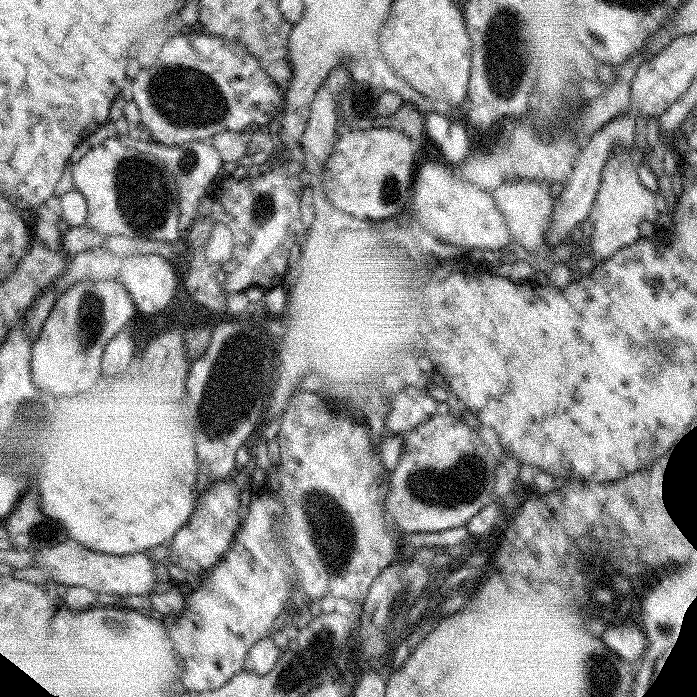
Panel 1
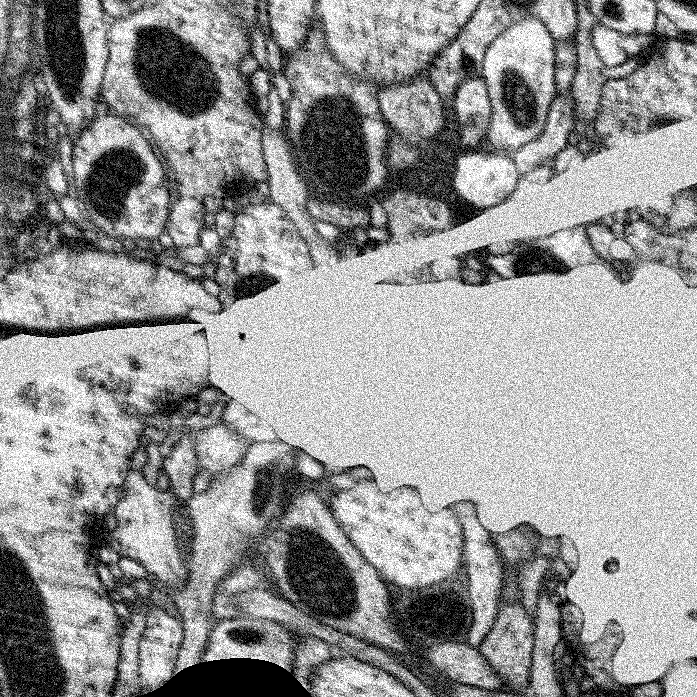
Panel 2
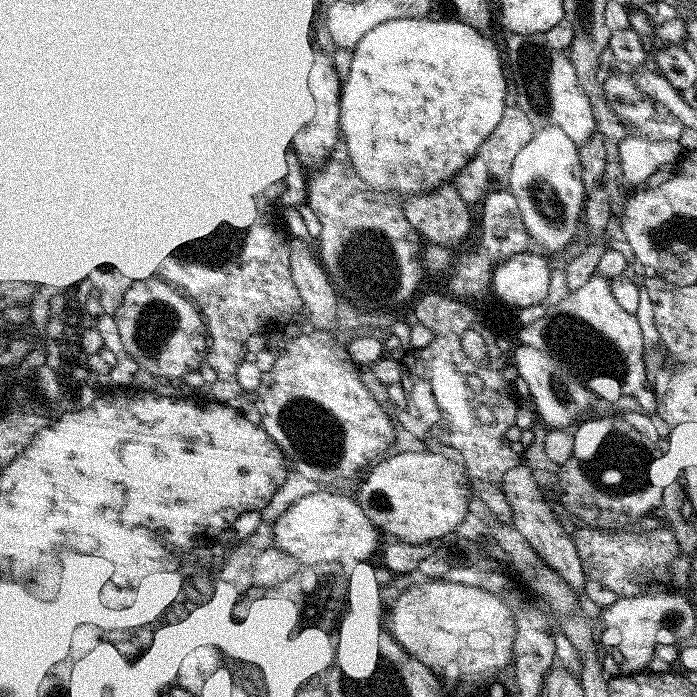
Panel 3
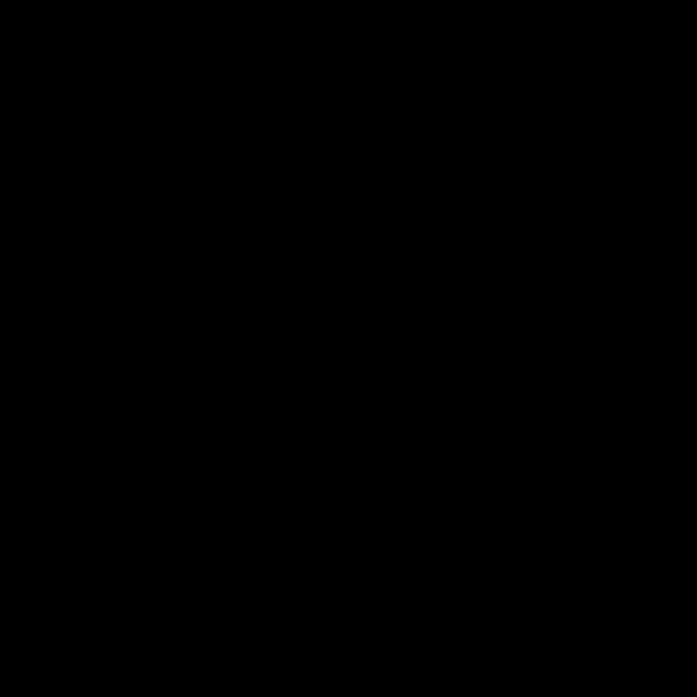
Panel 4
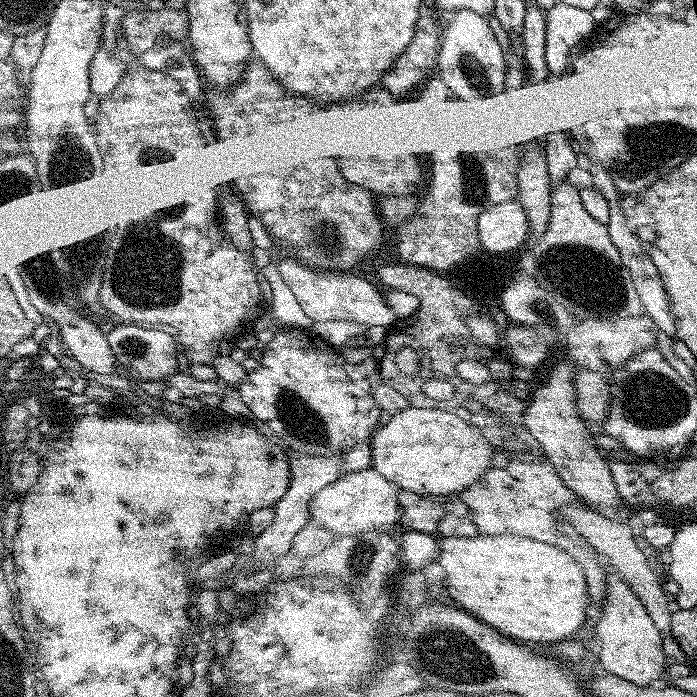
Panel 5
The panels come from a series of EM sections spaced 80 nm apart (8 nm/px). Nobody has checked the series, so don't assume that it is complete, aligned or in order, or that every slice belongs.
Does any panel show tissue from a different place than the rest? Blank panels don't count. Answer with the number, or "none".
none

